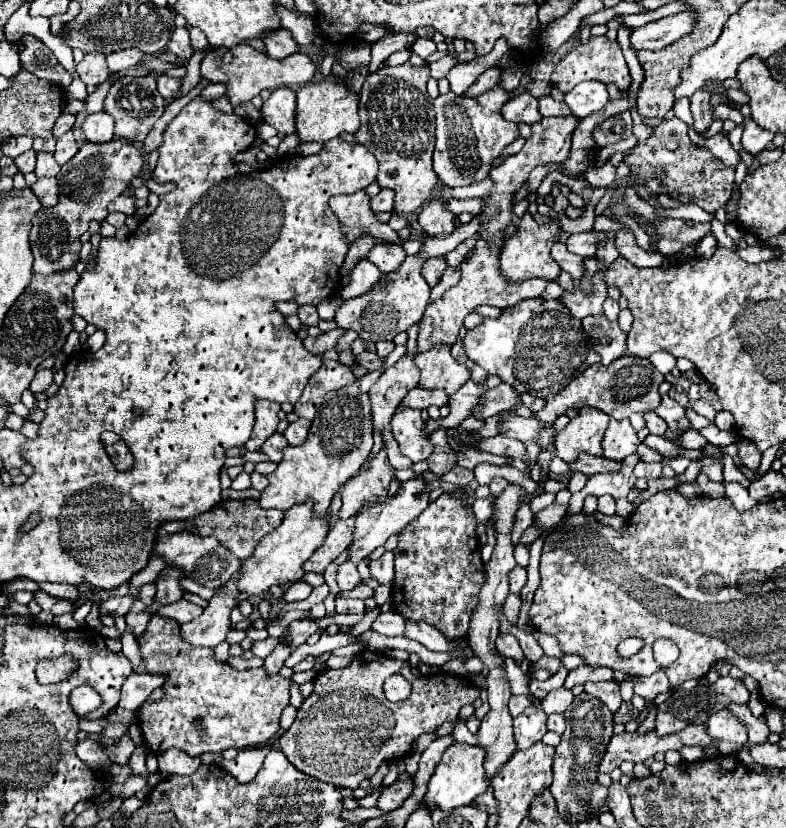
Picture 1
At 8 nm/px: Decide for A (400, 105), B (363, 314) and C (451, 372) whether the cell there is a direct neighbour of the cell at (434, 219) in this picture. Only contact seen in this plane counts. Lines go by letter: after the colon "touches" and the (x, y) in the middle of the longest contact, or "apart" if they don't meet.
A: touches (424, 203)
B: touches (441, 236)
C: apart

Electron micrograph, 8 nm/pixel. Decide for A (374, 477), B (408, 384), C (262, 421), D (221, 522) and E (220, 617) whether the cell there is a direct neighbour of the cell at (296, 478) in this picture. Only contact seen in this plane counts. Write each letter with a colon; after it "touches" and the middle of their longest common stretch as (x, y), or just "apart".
A: touches (342, 483)
B: touches (370, 412)
C: apart
D: touches (269, 508)
E: apart

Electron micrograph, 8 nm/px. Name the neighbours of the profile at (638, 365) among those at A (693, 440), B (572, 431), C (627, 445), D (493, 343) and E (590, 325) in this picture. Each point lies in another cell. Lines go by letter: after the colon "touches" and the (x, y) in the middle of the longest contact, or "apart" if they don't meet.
A: apart
B: touches (598, 410)
C: touches (619, 419)
D: touches (573, 378)
E: touches (613, 360)

